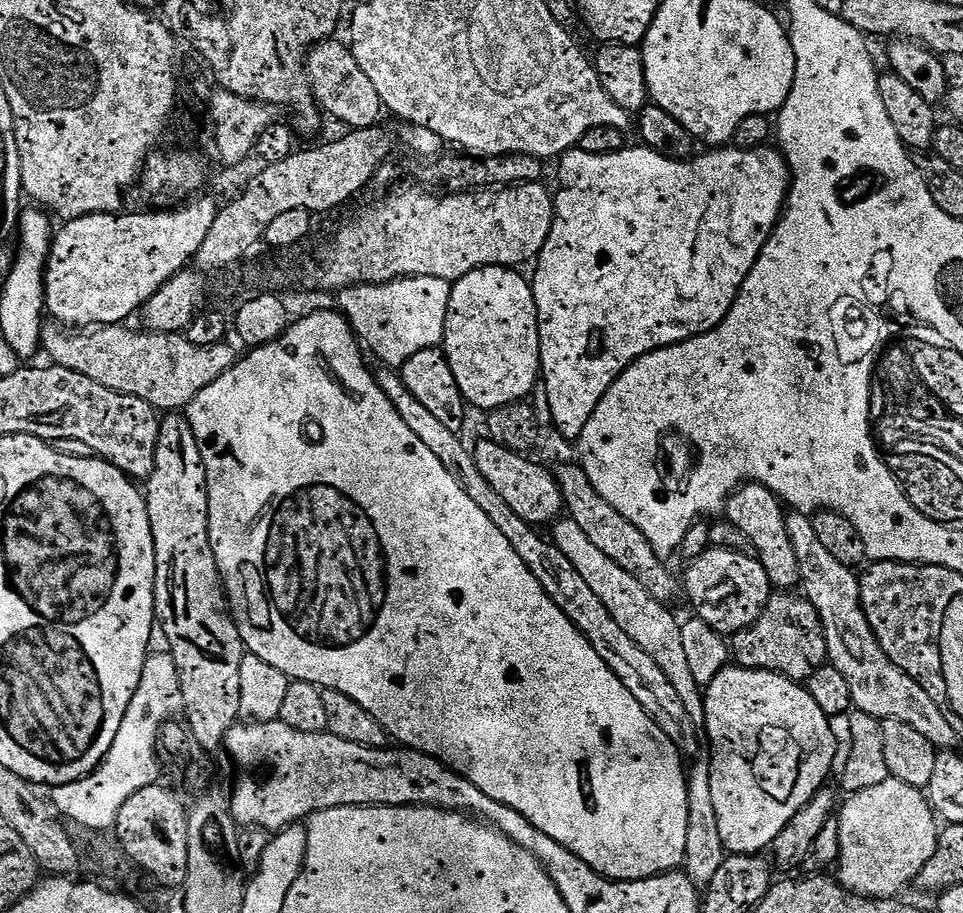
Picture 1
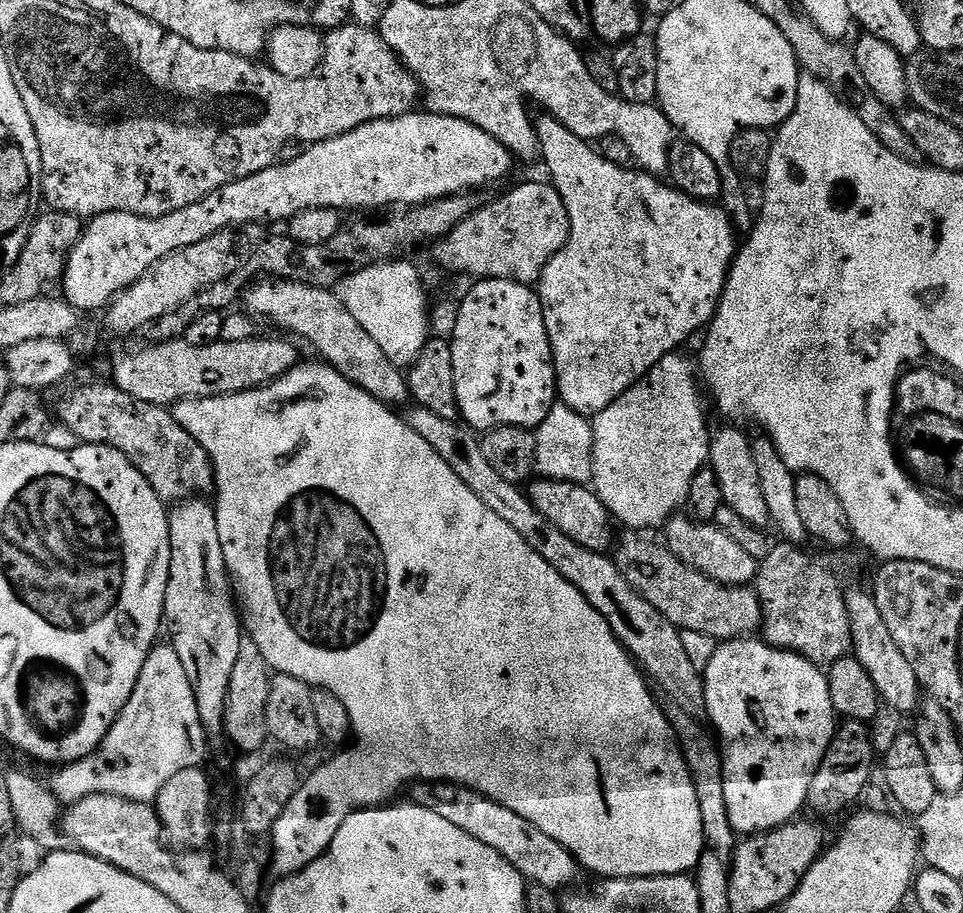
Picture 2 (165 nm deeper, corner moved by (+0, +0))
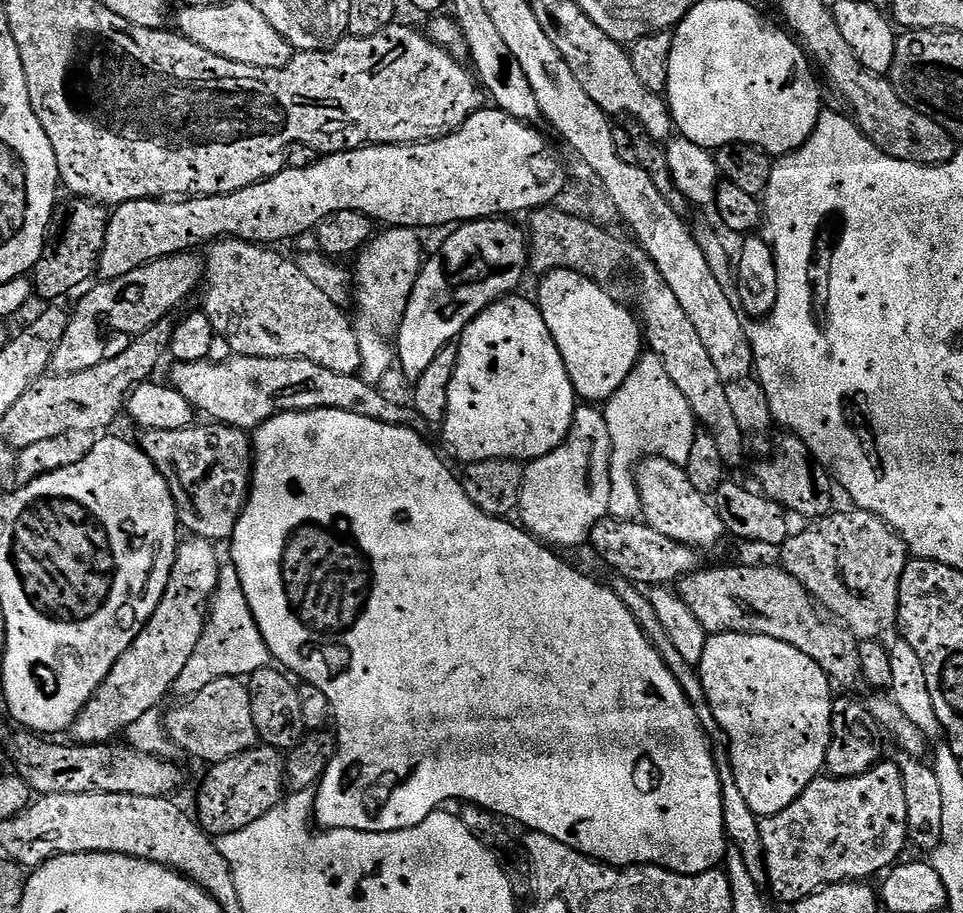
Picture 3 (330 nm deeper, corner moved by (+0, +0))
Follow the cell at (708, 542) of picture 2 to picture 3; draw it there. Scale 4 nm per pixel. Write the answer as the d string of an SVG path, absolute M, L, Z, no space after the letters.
M649 456L636 469L636 485L640 494L640 516L658 534L674 538L674 542L686 544L697 550L712 548L723 536L726 529L709 497L694 490L690 483L687 467L670 462L664 456Z

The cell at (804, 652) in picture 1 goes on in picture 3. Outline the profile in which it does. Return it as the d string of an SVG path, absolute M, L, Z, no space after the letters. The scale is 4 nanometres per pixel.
M833 511L819 520L809 523L801 532L793 531L785 544L779 545L779 563L806 590L825 613L833 612L839 623L856 635L857 641L875 640L896 623L896 607L900 604L900 578L910 559L904 539L882 518L869 512Z

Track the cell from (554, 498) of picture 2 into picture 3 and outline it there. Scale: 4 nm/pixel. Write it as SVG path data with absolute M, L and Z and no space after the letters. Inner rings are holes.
M605 518L592 527L590 548L593 548L610 567L617 577L631 580L637 586L668 586L679 582L701 567L701 553L686 544L658 534L649 524L635 520L614 520ZM673 580L673 582L671 581Z

